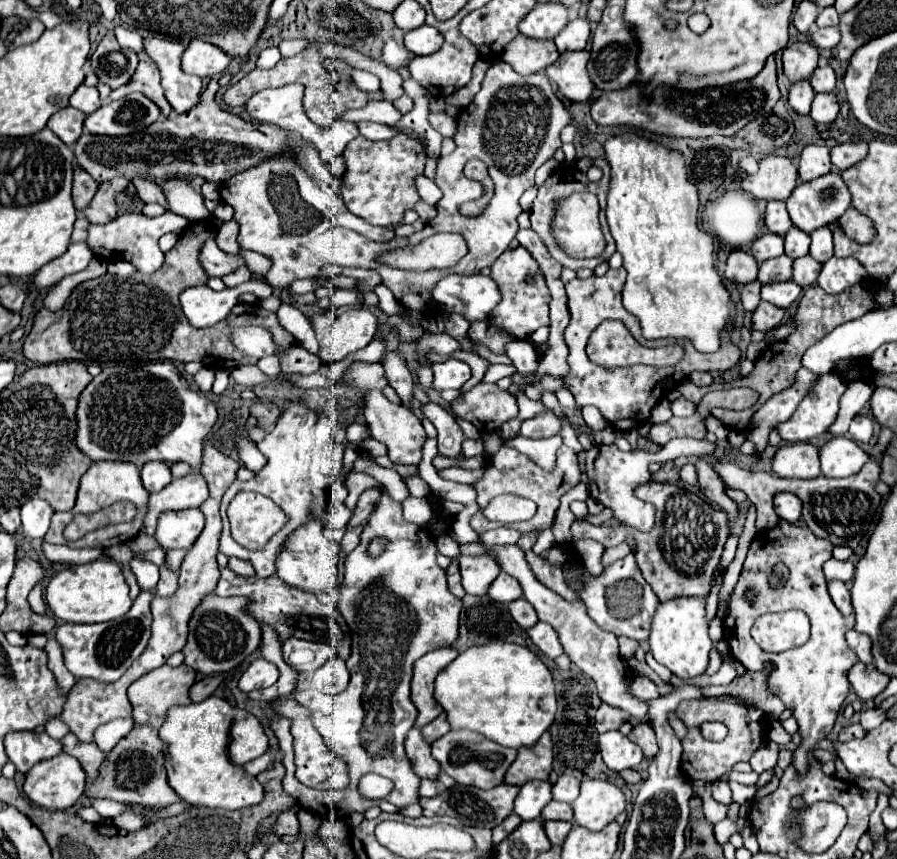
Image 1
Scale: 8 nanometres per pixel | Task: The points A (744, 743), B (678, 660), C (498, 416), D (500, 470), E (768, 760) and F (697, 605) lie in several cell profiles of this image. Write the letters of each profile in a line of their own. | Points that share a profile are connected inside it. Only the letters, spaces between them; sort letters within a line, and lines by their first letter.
A
B F
C
D
E

